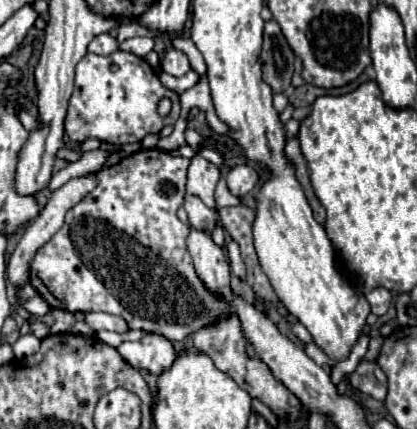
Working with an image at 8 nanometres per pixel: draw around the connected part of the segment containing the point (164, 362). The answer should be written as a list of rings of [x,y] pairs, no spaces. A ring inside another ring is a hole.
[[[155,333],[153,335],[145,335],[139,341],[123,341],[117,347],[117,351],[133,367],[137,367],[137,369],[147,367],[155,375],[159,371],[167,369],[175,359],[173,343],[167,341],[165,337],[155,337]]]

